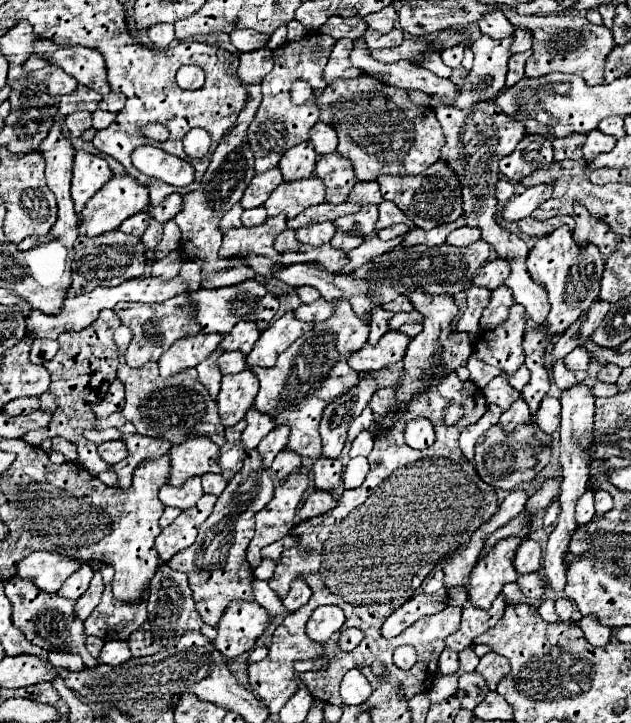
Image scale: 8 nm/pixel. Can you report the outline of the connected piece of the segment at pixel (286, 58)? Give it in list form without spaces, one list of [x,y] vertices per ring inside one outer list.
[[[315,30],[315,32],[307,32],[303,40],[285,42],[273,50],[273,70],[269,72],[269,76],[265,76],[261,84],[263,102],[261,102],[261,108],[257,110],[257,116],[253,118],[249,126],[249,144],[255,152],[255,172],[267,172],[275,168],[281,156],[289,148],[309,140],[309,130],[319,120],[319,108],[315,102],[307,102],[303,106],[293,104],[291,102],[291,82],[305,80],[311,84],[313,94],[321,96],[323,90],[327,88],[323,80],[323,68],[331,56],[333,44],[335,40],[331,36]]]

